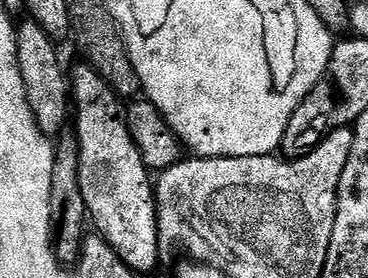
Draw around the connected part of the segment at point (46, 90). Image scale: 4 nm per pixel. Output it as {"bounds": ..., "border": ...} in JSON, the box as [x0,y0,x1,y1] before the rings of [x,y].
{"bounds":[16,21,71,137],"border":[[[26,21],[16,28],[17,60],[19,73],[23,77],[23,89],[27,89],[27,101],[37,118],[39,129],[50,137],[60,136],[66,126],[65,118],[71,115],[71,83],[67,71],[61,68],[61,59],[57,56],[58,44],[38,23]]]}

